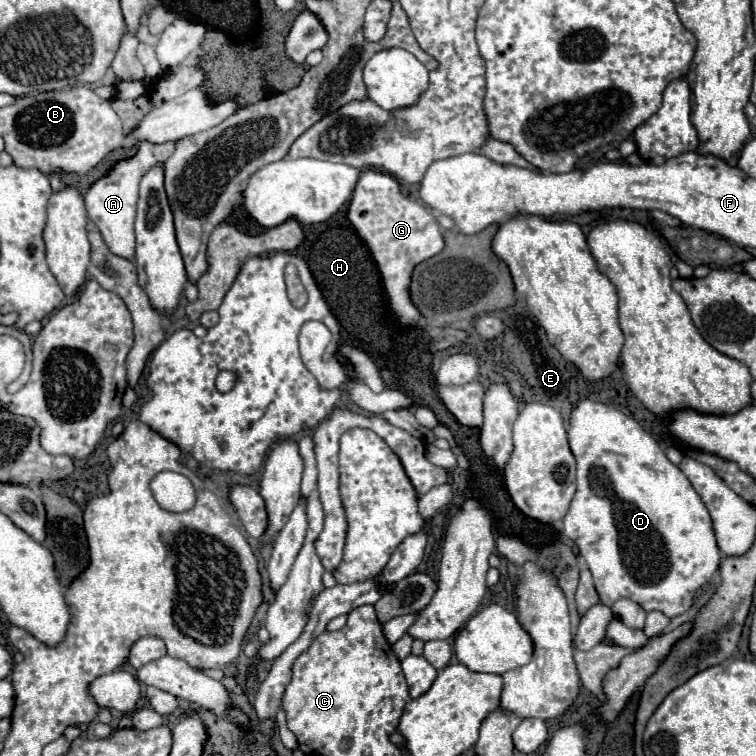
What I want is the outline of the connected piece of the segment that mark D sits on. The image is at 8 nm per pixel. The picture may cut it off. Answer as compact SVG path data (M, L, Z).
M580 400L578 402L578 406L570 414L568 438L570 438L570 448L572 448L574 456L576 456L576 462L578 462L578 472L576 472L576 486L578 486L578 490L576 490L576 494L572 498L568 514L564 516L564 536L570 538L578 546L580 556L586 560L586 564L588 564L592 576L594 576L594 584L596 584L600 602L606 604L606 606L612 606L620 598L630 598L632 602L640 604L646 612L660 610L668 618L674 618L674 616L680 616L680 614L688 612L690 606L692 606L692 598L694 598L696 590L712 580L712 576L718 572L720 560L722 560L722 554L720 554L718 544L716 544L716 534L712 532L712 518L710 518L704 502L700 500L700 496L692 488L690 480L680 472L680 468L676 464L672 464L666 458L662 446L634 418L630 418L630 416L622 414L620 410L610 408L610 406L602 404L602 402L592 402L592 400Z

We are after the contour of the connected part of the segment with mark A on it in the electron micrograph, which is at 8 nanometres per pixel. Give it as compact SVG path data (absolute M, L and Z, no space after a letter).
M168 142L168 144L138 144L136 146L136 154L132 158L126 160L118 160L110 172L106 176L102 176L100 180L96 180L88 192L84 194L84 202L86 202L86 210L88 210L88 218L100 228L104 242L108 244L108 248L122 256L132 260L134 258L134 216L136 216L136 200L138 200L138 182L140 178L156 164L156 162L164 162L168 160L168 156L174 152L176 142Z

